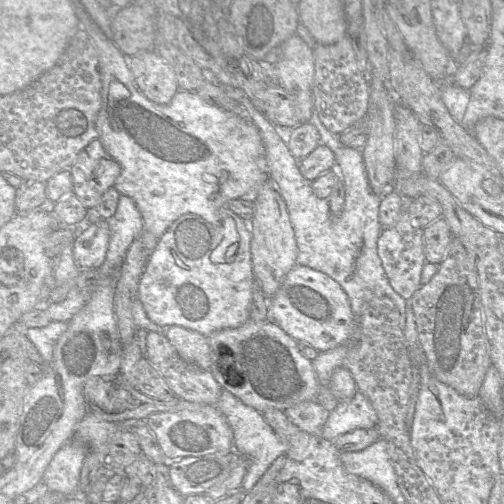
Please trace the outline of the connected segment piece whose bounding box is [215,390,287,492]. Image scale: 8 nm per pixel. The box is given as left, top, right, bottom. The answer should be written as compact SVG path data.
M223 390L215 404L225 415L234 435L234 451L251 460L247 473L242 482L242 490L250 491L280 456L285 456L287 443L265 421L261 412L247 406L232 393Z

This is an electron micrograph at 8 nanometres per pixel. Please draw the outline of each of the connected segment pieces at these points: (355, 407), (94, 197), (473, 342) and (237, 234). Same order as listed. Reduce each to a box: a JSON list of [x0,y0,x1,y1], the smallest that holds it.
[[321,391,377,441],[70,139,121,209],[410,236,492,398],[139,208,256,336]]

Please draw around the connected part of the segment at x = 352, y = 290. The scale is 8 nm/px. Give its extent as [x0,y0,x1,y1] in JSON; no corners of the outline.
[236,96,407,332]

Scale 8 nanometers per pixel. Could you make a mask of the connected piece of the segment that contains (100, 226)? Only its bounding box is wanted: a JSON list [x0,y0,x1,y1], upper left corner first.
[73,219,110,270]

